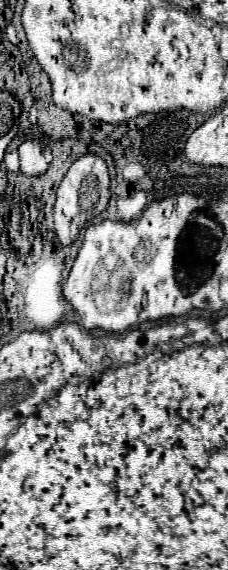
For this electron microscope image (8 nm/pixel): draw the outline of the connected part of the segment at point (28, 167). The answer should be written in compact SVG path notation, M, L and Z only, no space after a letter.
M34 140L22 142L18 148L18 156L20 156L20 172L24 172L26 176L40 176L48 168L42 146Z

